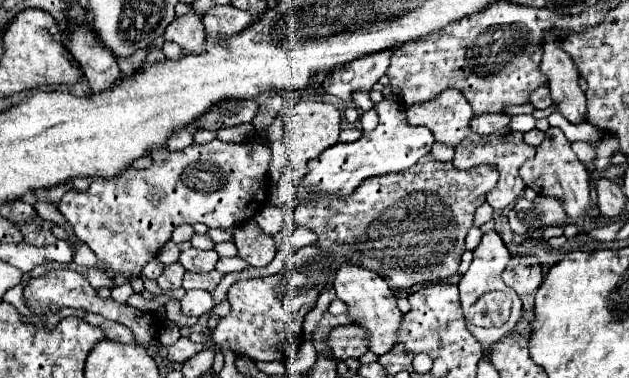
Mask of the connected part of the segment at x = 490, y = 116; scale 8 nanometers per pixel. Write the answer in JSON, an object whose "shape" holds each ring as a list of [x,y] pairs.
{"shape":[[[486,113],[486,115],[474,115],[474,133],[490,135],[497,129],[508,126],[510,116],[504,113]]]}

